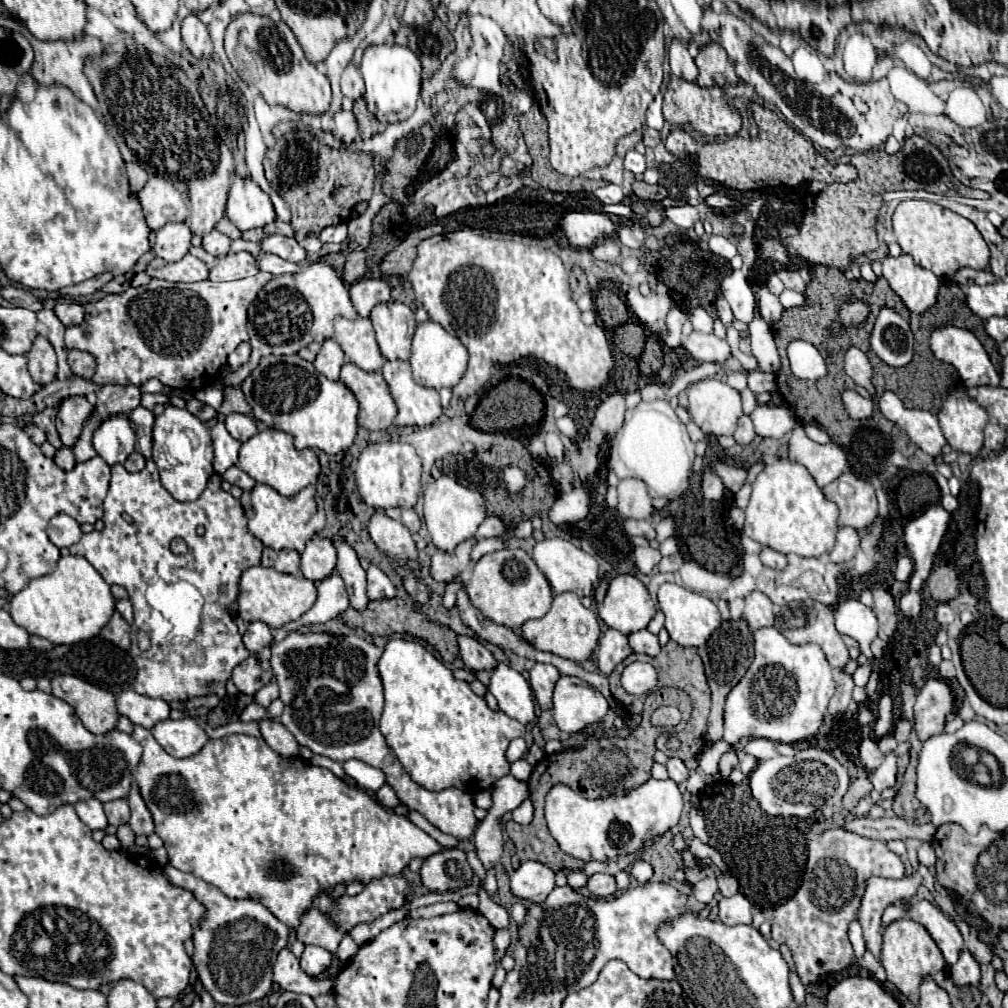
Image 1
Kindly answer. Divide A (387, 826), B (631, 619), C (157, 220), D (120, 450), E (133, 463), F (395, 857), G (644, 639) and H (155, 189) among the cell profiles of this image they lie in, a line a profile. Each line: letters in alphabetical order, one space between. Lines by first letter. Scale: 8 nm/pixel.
A F
B
C H
D
E
G

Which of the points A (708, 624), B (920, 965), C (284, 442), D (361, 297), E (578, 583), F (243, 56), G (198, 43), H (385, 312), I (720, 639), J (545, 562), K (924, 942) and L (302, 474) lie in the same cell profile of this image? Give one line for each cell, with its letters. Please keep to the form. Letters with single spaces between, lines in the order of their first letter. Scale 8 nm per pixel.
A
B K
C L
D
E J
F
G
H
I

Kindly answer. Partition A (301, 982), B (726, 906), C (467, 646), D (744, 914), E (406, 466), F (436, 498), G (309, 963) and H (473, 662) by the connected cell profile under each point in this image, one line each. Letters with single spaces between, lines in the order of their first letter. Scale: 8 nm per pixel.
A
B D
C H
E
F
G

